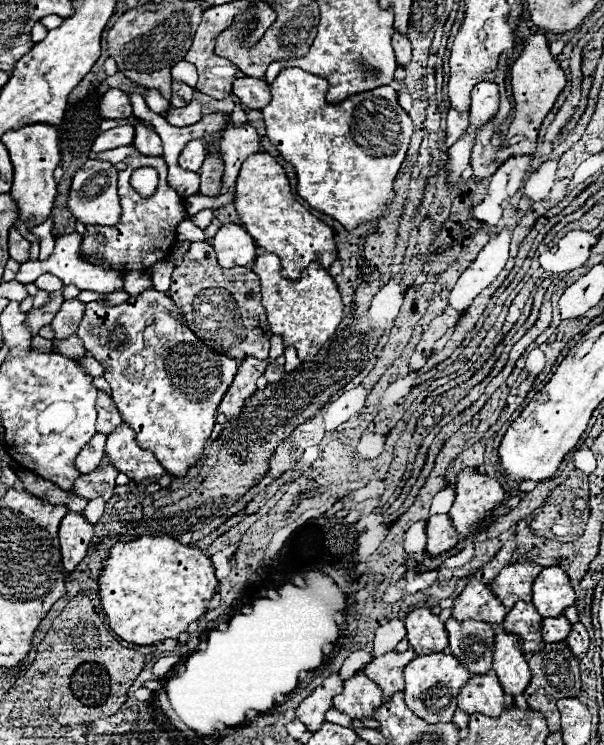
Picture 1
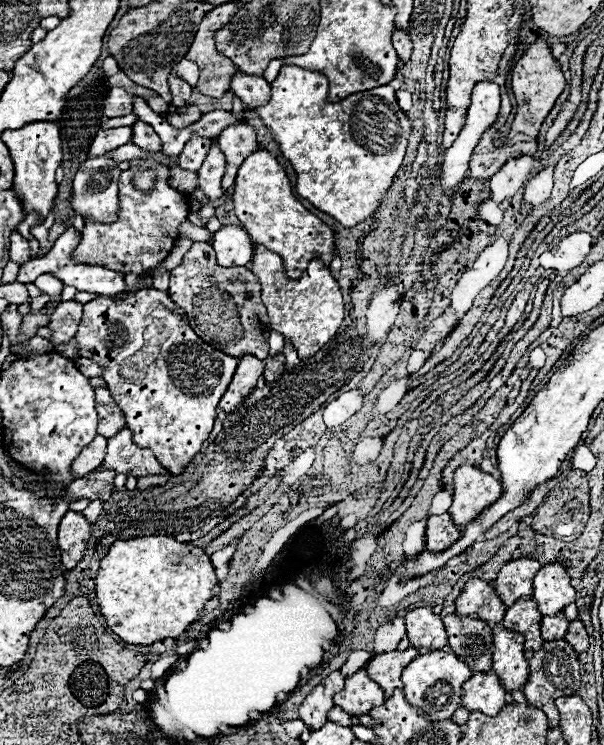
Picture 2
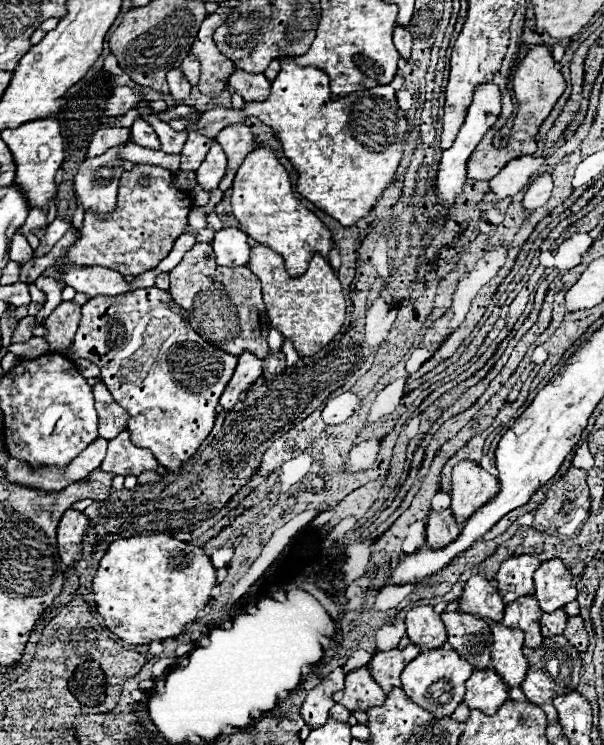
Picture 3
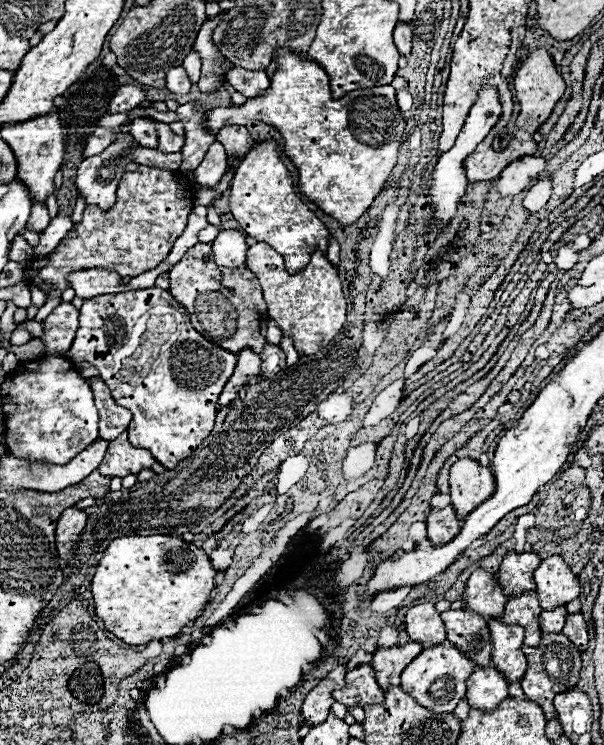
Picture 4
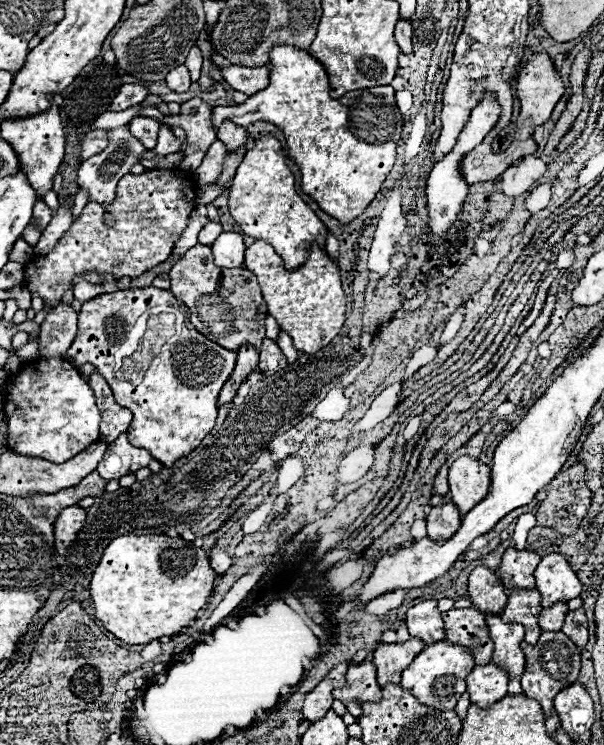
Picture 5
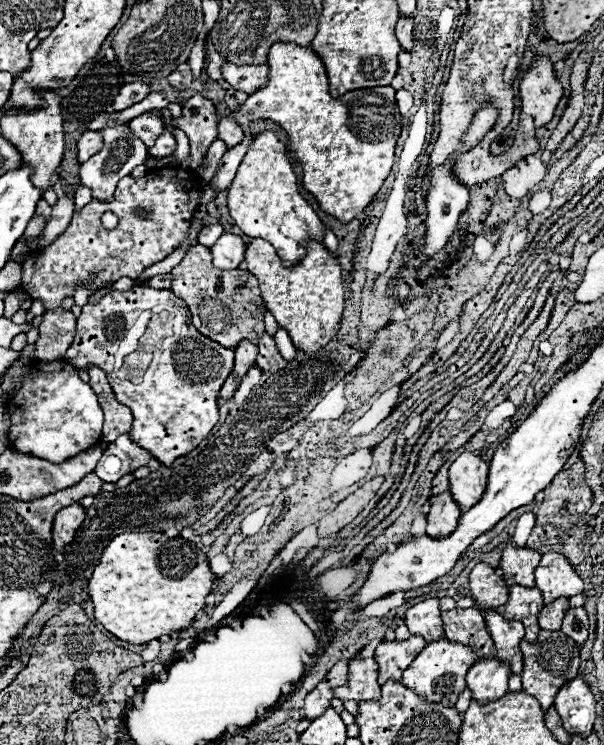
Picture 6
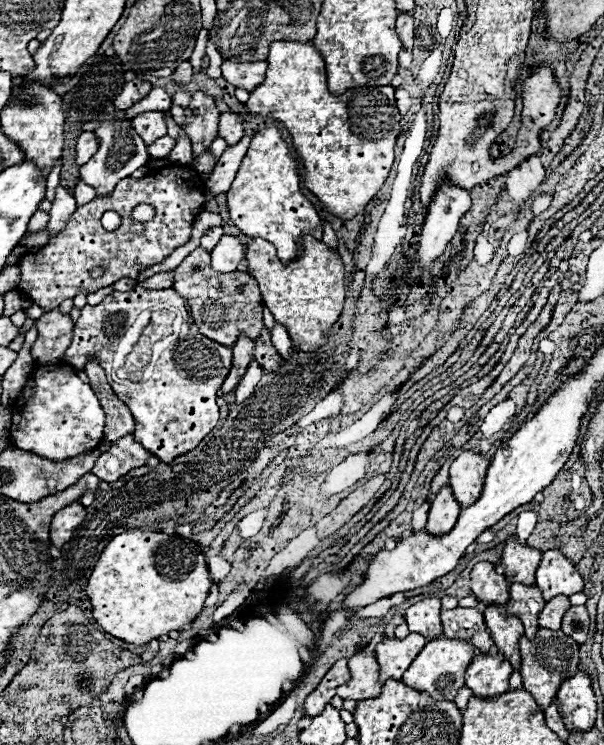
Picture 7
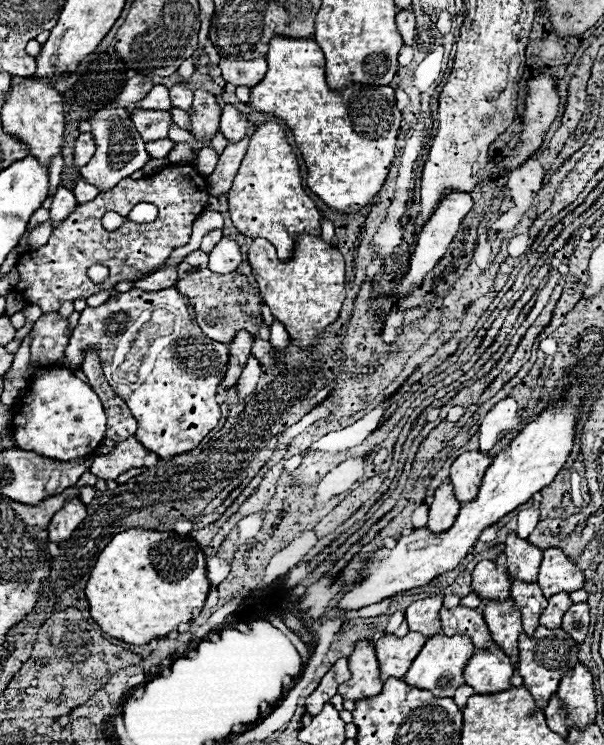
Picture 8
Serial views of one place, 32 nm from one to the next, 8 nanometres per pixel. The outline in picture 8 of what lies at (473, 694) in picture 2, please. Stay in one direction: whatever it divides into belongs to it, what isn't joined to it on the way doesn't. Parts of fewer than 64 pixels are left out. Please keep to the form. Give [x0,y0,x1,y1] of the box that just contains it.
[464,646,514,694]

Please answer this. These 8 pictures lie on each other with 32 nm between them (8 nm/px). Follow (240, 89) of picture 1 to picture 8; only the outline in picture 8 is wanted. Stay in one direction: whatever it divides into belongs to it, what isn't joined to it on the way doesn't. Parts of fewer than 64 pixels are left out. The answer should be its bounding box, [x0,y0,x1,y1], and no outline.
[220,58,266,88]

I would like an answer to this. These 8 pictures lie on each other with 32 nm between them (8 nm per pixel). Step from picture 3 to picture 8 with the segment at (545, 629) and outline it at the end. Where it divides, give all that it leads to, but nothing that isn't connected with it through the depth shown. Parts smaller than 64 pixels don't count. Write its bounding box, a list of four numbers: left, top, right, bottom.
[540,594,572,628]

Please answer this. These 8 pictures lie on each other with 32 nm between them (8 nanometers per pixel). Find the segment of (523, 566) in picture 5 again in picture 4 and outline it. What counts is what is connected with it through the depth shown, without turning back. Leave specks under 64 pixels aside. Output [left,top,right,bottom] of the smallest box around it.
[496,552,540,600]

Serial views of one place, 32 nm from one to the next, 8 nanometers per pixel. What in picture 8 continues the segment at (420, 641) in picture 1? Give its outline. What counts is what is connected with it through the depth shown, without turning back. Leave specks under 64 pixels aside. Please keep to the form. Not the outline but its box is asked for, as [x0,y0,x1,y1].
[406,596,442,638]

